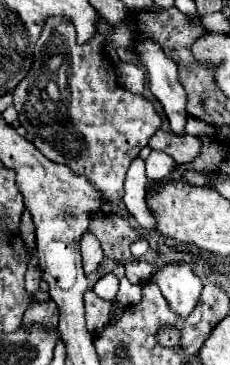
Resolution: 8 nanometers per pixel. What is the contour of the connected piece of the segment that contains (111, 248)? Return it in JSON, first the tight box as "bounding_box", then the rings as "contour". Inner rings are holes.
{"bounding_box":[88,212,140,262],"contour":[[[96,212],[92,214],[92,222],[88,226],[88,232],[92,232],[104,250],[106,258],[126,262],[130,260],[130,244],[140,240],[140,232],[132,228],[132,224],[120,216],[120,214],[104,214]]]}

